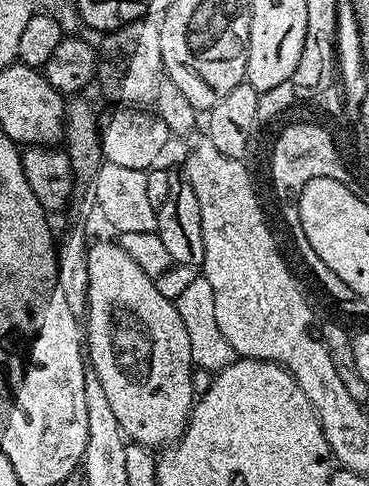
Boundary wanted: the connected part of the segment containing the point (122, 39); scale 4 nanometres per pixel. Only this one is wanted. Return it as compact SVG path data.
M154 19L134 20L106 33L97 44L97 85L115 106L147 106L155 99L164 75L161 34Z

